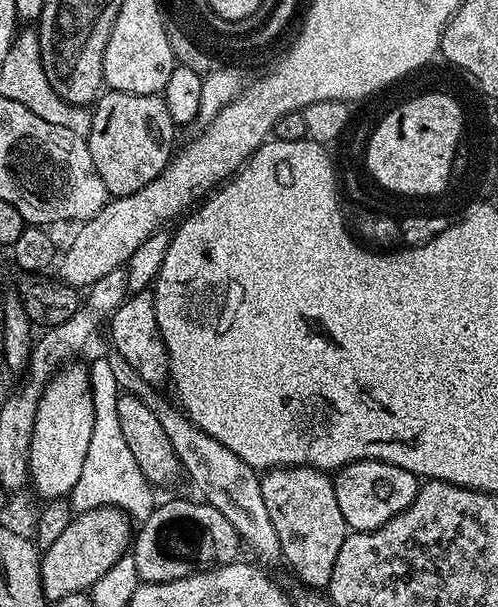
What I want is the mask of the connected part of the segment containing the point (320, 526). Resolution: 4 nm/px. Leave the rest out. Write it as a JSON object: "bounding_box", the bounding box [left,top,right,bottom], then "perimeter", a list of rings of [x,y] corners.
{"bounding_box":[260,466,347,590],"perimeter":[[[304,466],[270,468],[260,477],[263,501],[267,504],[275,533],[282,543],[284,563],[293,567],[293,572],[309,590],[328,589],[331,570],[335,570],[335,558],[347,535],[343,510],[335,499],[333,480],[322,469]]]}

